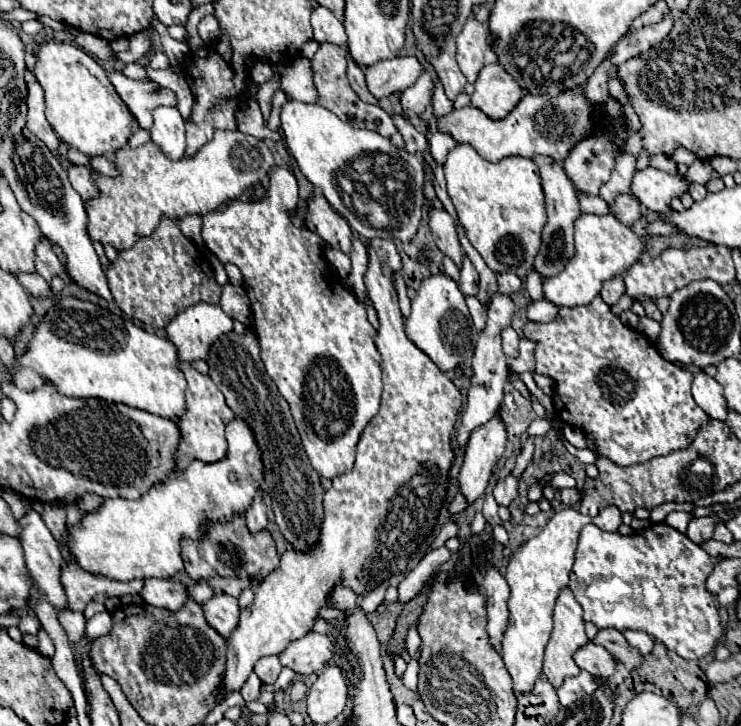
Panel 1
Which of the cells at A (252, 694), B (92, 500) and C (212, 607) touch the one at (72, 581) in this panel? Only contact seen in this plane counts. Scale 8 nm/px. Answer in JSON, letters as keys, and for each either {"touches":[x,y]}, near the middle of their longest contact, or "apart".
{"A":"apart","B":"apart","C":"apart"}

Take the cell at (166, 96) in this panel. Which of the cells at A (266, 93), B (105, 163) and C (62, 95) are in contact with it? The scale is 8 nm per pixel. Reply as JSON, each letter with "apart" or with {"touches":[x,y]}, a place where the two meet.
{"A":"apart","B":"apart","C":{"touches":[123,100]}}

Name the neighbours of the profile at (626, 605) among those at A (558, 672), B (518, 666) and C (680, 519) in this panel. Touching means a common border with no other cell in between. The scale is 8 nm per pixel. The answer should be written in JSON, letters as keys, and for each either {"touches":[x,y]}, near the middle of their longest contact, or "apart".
{"A":{"touches":[577,602]},"B":{"touches":[577,544]},"C":{"touches":[674,528]}}

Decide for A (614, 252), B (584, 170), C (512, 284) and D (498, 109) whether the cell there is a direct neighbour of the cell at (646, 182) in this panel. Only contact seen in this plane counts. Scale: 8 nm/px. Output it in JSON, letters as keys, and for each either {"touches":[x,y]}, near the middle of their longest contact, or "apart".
{"A":"apart","B":"apart","C":"apart","D":"apart"}

